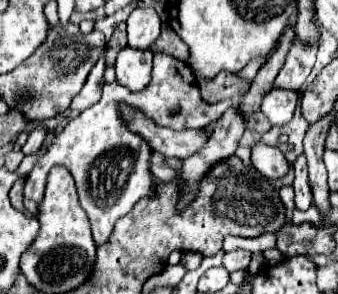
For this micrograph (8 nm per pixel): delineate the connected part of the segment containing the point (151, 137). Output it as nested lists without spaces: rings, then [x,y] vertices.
[[[122,106],[122,114],[128,120],[132,132],[142,134],[142,138],[146,138],[156,152],[162,152],[168,158],[184,160],[196,154],[200,148],[204,148],[204,144],[212,134],[210,128],[190,128],[180,132],[170,128],[160,128],[146,116],[142,116],[138,110],[132,110],[128,106]]]

